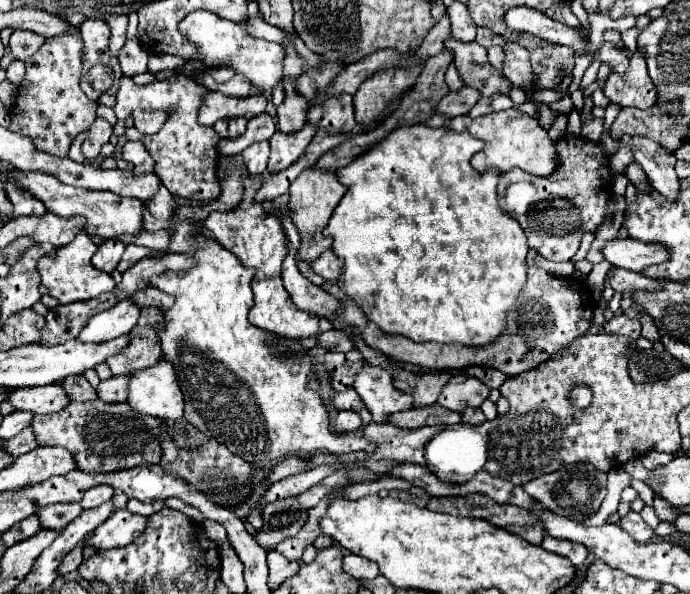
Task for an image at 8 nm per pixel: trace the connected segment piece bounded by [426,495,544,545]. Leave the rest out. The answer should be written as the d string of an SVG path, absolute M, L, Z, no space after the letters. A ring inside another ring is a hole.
M466 495L458 497L458 501L450 497L430 497L426 507L432 511L490 521L492 525L502 527L512 535L526 539L532 545L540 545L544 539L544 529L540 527L540 523L536 523L536 519L532 519L532 515L528 515L524 509L516 505L496 503L488 495Z

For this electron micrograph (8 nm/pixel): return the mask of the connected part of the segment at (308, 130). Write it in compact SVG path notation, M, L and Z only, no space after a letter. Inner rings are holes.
M304 125L304 129L298 131L296 135L284 135L284 133L276 131L270 139L272 155L268 159L268 171L276 173L276 171L290 167L304 153L304 149L310 143L314 133L316 131L312 131L312 127L308 127L308 125Z

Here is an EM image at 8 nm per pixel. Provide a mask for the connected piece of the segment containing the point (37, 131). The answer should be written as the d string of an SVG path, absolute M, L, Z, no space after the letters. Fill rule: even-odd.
M80 33L46 39L42 47L26 59L28 81L24 77L24 81L20 83L16 105L10 111L10 129L28 135L40 151L48 151L50 155L66 157L74 137L96 121L98 103L88 99L80 89L82 47L84 43Z

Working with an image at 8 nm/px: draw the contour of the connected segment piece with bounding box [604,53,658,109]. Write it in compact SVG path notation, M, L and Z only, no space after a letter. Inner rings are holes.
M640 53L632 55L632 79L624 83L620 75L610 75L604 85L604 95L620 107L650 109L656 103L658 93L652 79L648 77L646 63Z

